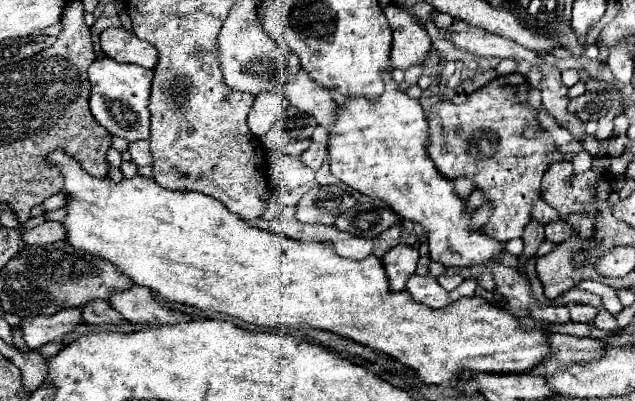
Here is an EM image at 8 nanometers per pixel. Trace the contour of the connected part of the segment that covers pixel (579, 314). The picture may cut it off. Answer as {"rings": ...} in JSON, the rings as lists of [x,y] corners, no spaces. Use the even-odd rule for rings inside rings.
{"rings":[[[570,303],[568,311],[570,311],[572,321],[580,321],[580,323],[592,323],[594,317],[596,317],[596,313],[598,313],[596,307],[584,305],[584,303]]]}

